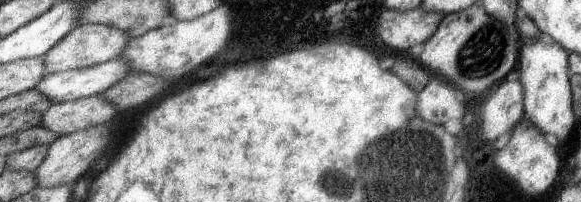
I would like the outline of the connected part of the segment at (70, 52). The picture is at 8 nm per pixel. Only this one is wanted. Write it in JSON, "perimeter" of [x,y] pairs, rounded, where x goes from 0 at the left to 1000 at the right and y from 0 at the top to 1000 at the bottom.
{"perimeter":[[[136,124],[108,183],[91,243],[74,272],[83,356],[100,361],[114,347],[158,332],[191,292],[201,292],[222,218],[227,178],[215,153],[181,124]]]}

